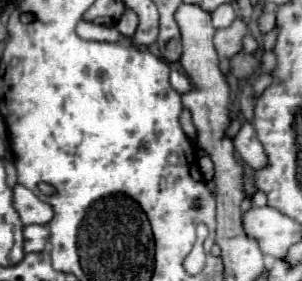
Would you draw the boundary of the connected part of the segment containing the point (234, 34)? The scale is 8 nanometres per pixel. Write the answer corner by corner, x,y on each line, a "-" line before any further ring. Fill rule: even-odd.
236,17
234,23
230,27
224,27
224,29
218,29
216,35
214,35
214,47
218,51
218,57
220,57
220,67
224,73
228,73
228,65
230,65
230,59
242,51
242,39
246,35
246,21
242,17

